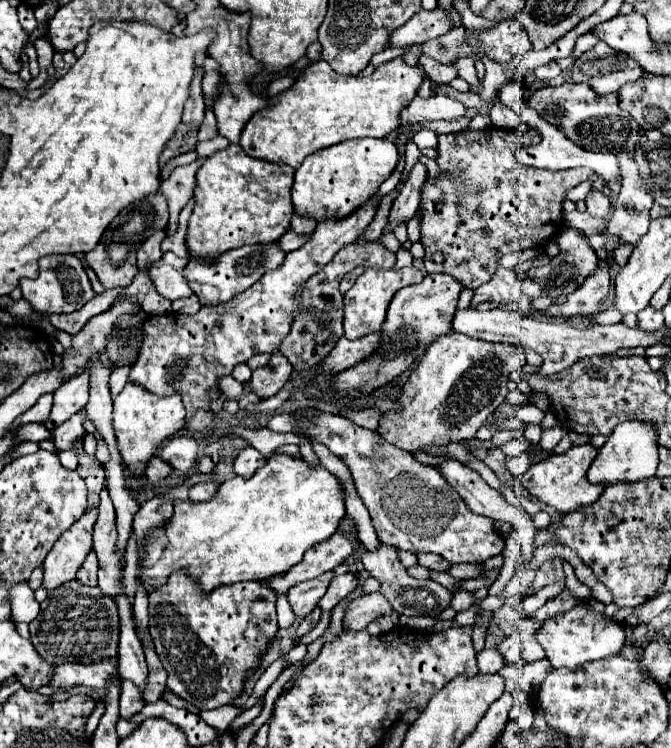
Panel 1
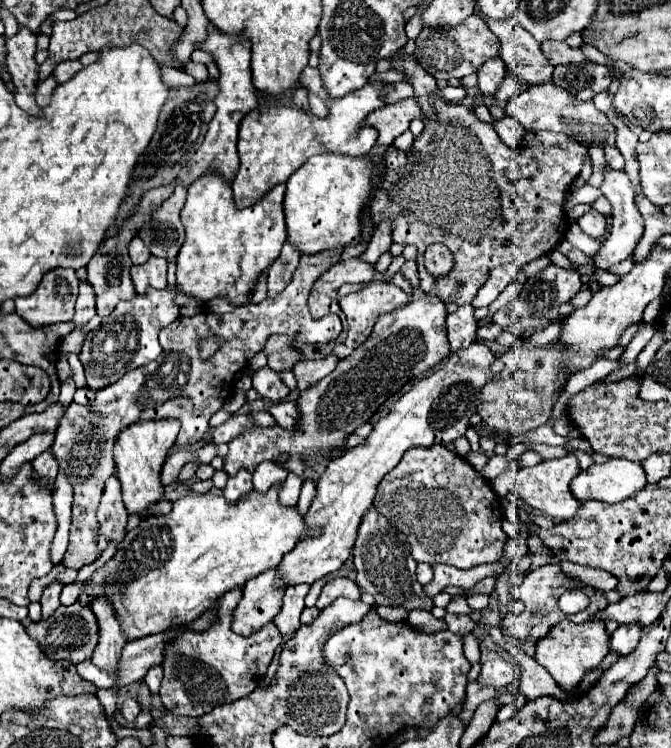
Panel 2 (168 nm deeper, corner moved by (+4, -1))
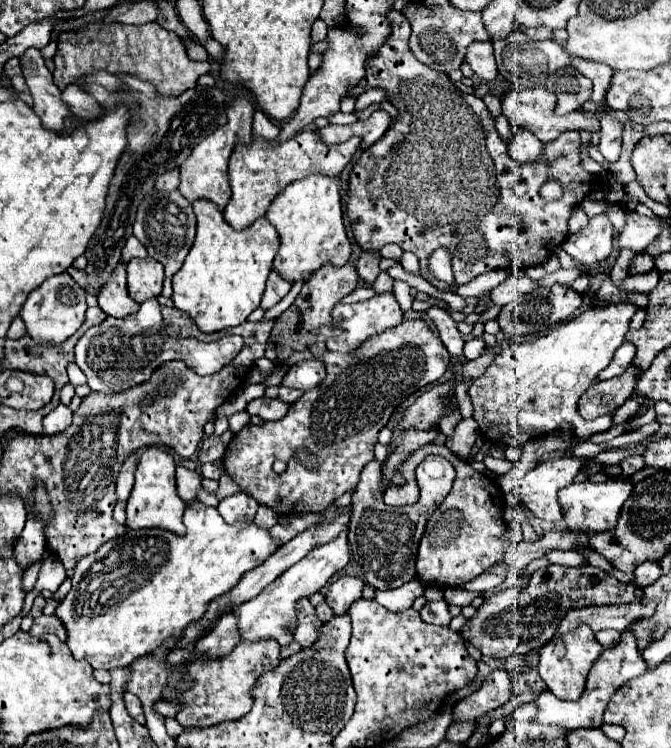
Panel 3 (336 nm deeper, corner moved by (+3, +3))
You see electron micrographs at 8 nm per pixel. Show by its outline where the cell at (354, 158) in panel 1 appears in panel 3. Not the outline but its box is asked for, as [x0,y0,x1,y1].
[265,174,351,280]

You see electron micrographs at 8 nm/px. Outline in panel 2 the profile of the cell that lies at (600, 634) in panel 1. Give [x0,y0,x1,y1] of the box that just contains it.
[536,618,610,690]

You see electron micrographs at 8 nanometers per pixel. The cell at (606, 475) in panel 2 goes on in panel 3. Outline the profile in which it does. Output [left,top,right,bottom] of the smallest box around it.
[557,476,633,534]

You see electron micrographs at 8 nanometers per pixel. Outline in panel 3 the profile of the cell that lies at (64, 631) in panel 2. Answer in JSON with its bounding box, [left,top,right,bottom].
[29,616,67,642]

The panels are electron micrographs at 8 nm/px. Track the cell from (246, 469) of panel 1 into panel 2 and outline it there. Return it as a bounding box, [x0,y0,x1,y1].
[224,468,252,502]

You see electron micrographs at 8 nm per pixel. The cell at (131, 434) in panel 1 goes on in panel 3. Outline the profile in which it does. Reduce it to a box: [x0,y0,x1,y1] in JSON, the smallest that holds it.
[127,448,185,536]

